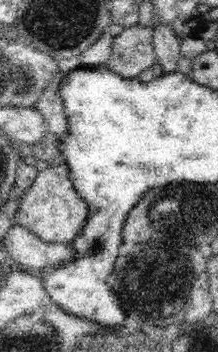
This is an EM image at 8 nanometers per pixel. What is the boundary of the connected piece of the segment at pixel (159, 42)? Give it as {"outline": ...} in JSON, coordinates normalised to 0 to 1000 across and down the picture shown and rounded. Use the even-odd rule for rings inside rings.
{"outline":[[[729,68],[697,80],[702,85],[702,125],[716,148],[716,170],[743,193],[752,210],[794,210],[821,202],[812,190],[812,170],[821,170],[826,114],[807,108],[798,91],[752,68]]]}

